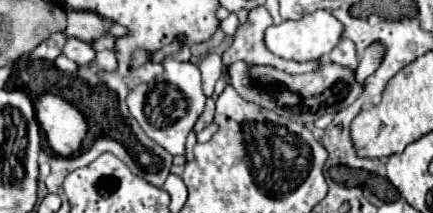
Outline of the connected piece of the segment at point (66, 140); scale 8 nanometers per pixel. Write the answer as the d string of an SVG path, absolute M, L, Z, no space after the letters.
M45 94L35 100L37 120L59 156L71 156L81 148L87 134L87 122L83 114L59 96Z

